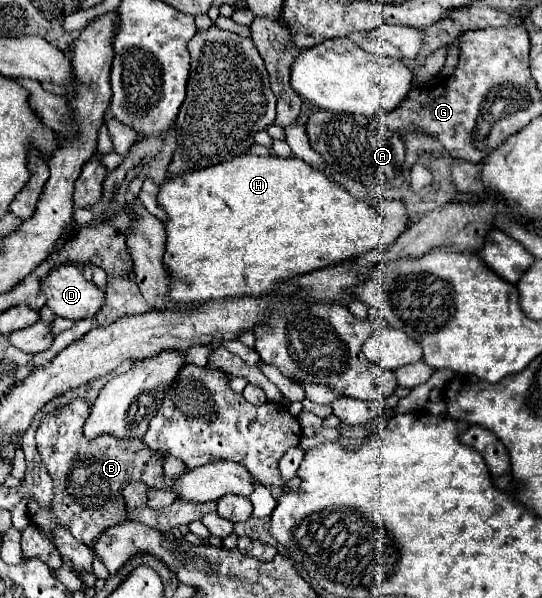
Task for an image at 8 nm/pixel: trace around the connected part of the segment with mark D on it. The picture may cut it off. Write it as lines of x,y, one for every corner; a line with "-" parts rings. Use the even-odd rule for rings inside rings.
60,264
40,280
46,306
62,318
92,318
104,304
104,292
82,276
76,264

